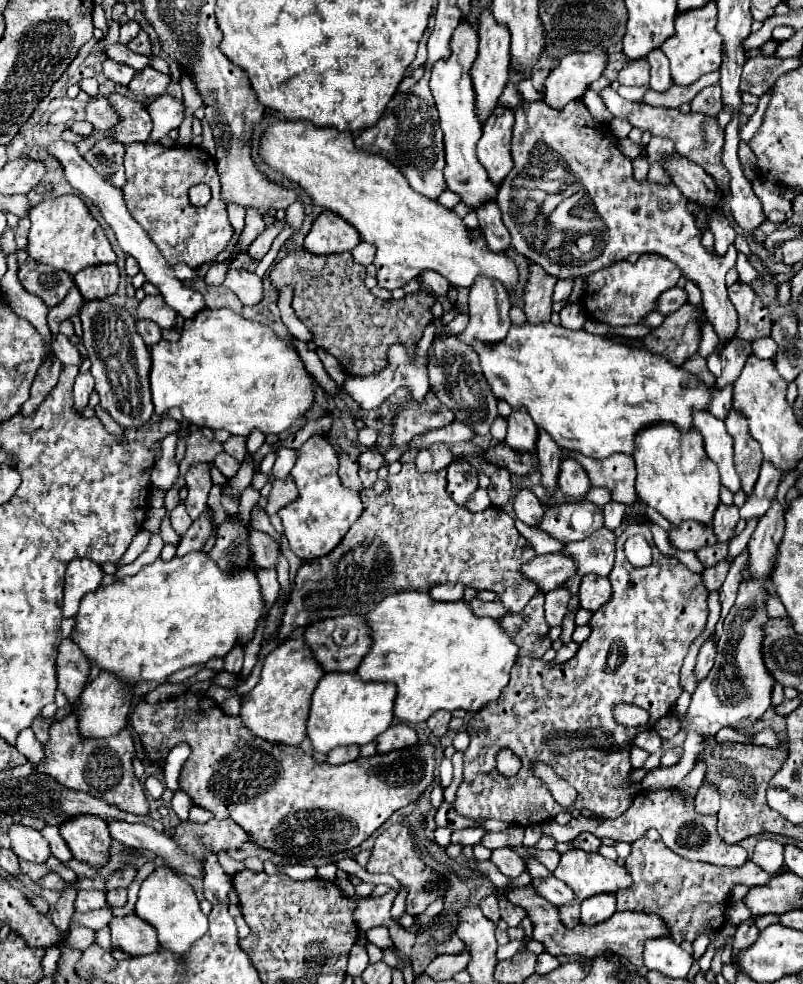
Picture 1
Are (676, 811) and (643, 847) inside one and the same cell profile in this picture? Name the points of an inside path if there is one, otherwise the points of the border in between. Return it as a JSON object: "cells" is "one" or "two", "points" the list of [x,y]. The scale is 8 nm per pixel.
{"cells":"two","points":[[631,844],[638,838],[642,838],[649,829],[656,829],[662,837],[662,842],[672,852],[679,854],[686,860],[734,867]]}

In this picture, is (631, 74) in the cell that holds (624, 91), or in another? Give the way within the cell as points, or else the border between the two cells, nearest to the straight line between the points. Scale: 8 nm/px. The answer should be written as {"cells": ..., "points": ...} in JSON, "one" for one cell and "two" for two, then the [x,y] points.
{"cells":"two","points":[[621,85],[634,87],[645,86],[648,84]]}

